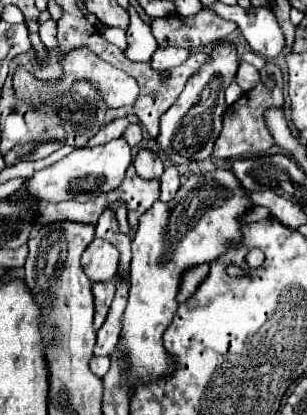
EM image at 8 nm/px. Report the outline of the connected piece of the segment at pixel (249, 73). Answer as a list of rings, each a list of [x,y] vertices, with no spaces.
[[[243,62],[243,64],[241,64],[241,68],[237,70],[235,82],[237,82],[245,92],[247,92],[247,90],[251,90],[251,88],[255,88],[255,86],[257,86],[257,82],[259,82],[259,70],[257,70],[255,66],[251,66],[251,64]]]

